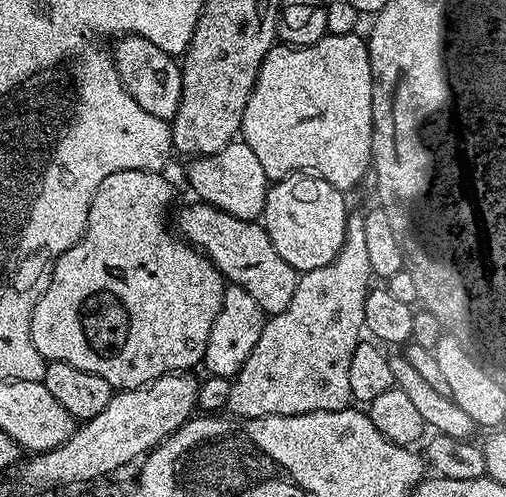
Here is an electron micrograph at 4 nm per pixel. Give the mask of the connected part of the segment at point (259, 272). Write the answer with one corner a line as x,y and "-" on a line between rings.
193,203
179,210
177,231
205,252
233,287
248,290
263,312
273,314
287,308
298,285
299,273
276,254
276,246
272,246
272,238
268,238
261,223
241,220
210,204

